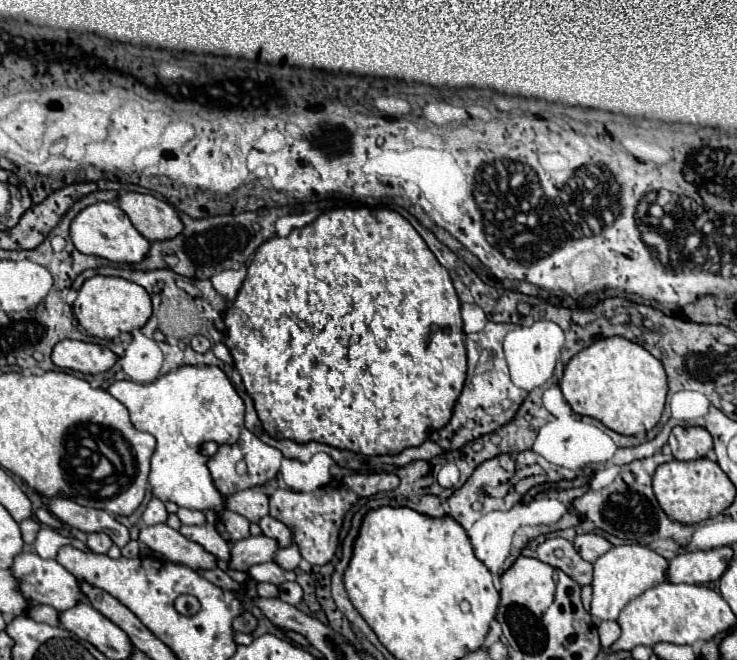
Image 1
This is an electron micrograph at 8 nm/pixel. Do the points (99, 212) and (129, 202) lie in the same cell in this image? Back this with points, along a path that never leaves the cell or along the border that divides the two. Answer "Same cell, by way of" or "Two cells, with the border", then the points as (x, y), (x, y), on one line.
Two cells, with the border (117, 202), (120, 209), (130, 217), (132, 225), (151, 242)

